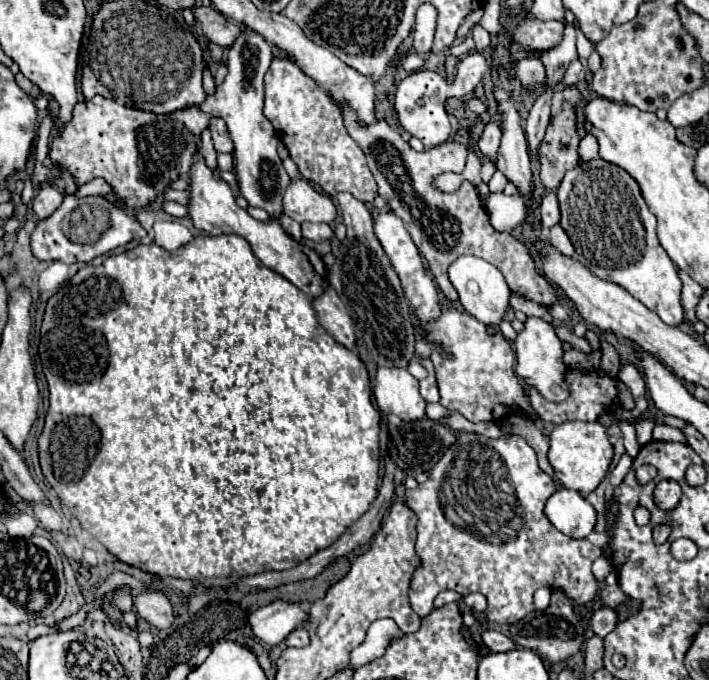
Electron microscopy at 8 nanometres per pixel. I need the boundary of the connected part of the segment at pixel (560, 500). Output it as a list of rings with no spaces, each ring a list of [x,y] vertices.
[[[574,490],[554,492],[544,508],[548,520],[570,538],[586,538],[596,526],[594,506]]]

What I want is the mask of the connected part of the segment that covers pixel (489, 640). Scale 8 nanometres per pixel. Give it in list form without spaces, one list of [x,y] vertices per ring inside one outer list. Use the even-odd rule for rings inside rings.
[[[496,630],[482,632],[482,642],[488,646],[490,652],[508,652],[508,650],[516,648],[516,644],[508,636],[504,636],[502,632],[496,632]]]

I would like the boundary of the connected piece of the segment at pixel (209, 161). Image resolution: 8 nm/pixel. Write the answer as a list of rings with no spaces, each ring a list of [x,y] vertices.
[[[206,128],[204,132],[202,132],[202,146],[200,146],[200,152],[202,152],[202,156],[204,156],[204,160],[206,160],[206,166],[208,168],[216,168],[216,150],[214,150],[214,146],[212,146],[212,140],[210,140],[210,130]]]

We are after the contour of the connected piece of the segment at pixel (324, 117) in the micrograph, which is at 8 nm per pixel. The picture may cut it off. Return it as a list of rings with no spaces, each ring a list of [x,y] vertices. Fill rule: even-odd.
[[[278,58],[272,60],[264,86],[264,116],[272,122],[276,134],[290,150],[290,158],[298,166],[302,178],[316,184],[332,198],[340,192],[350,192],[354,198],[370,206],[378,194],[376,180],[366,164],[362,148],[346,132],[342,112],[330,94],[326,94],[326,90],[322,90],[322,86],[306,76],[294,62]]]

